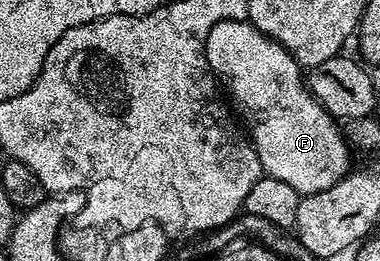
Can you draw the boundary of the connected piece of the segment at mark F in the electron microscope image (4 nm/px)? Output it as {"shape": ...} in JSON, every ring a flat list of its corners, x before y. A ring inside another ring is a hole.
{"shape":[[249,19,225,20,216,22,216,26,208,30,206,61,228,100,230,95,229,103,237,119,244,125,265,175,280,178,280,182,292,186,292,190,296,190,302,196,311,196,320,190,328,190,328,186,340,182,348,175,352,168,350,165,352,148,347,143,343,129,339,121,330,116,328,110,320,106,320,102,316,102,316,98,306,86,302,65,295,62,292,54,284,50,284,46,256,30,256,26,252,26]]}

